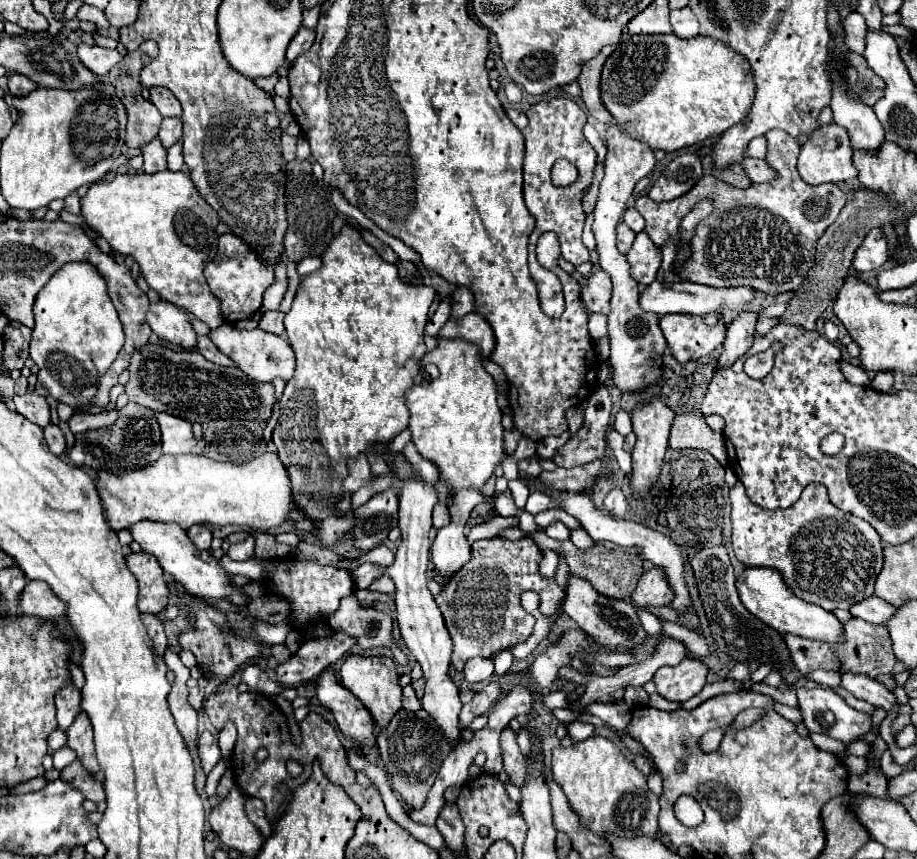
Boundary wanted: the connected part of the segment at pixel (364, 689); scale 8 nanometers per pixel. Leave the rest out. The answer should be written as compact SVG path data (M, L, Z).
M348 656L338 672L340 682L344 688L348 688L372 714L376 728L386 728L386 724L402 710L402 688L398 682L396 664L392 658L360 658L360 656Z

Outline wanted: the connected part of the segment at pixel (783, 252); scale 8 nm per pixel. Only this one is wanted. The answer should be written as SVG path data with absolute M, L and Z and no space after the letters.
M782 130L764 134L768 142L766 164L776 172L776 178L748 188L734 188L728 182L704 174L698 184L672 202L654 202L648 196L638 196L634 208L646 220L646 234L656 246L674 242L680 248L680 222L694 210L698 200L712 200L714 210L698 226L690 240L690 258L678 262L680 280L704 286L750 286L766 294L794 292L814 264L816 240L838 218L846 204L846 192L838 184L806 184L796 172L796 154L800 144Z

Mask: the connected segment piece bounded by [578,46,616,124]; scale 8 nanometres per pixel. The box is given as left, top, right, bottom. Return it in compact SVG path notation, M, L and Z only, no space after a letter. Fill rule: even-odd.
M606 46L598 56L594 56L590 62L584 64L582 74L578 76L578 82L582 86L584 106L602 124L612 124L614 122L614 118L610 116L610 112L606 110L606 106L602 104L602 98L600 98L600 76L602 76L602 68L604 68L608 56L614 52L614 48L616 46Z

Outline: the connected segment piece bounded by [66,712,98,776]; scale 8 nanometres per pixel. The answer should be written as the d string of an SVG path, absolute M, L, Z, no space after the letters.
M84 712L76 716L72 726L66 730L68 736L68 748L72 748L78 754L78 760L82 766L96 776L98 774L98 762L94 754L94 734L92 734L92 724Z

